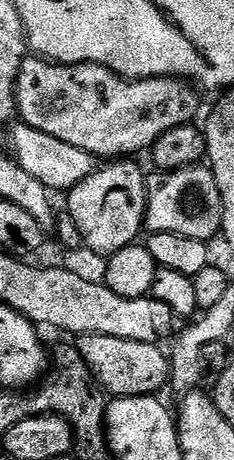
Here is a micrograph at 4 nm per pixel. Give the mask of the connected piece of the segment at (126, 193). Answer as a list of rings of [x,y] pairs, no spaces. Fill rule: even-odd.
[[[117,159],[102,164],[83,183],[68,190],[67,212],[79,226],[88,252],[108,255],[134,244],[145,229],[145,204],[149,198],[147,173],[133,159]]]

